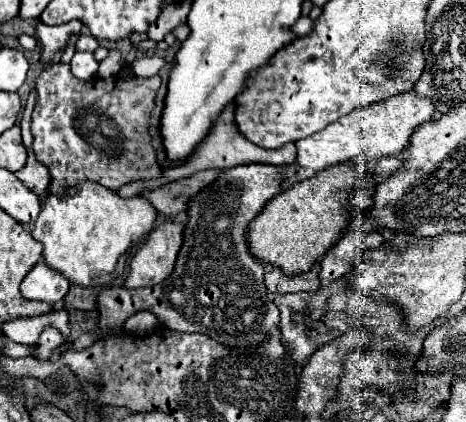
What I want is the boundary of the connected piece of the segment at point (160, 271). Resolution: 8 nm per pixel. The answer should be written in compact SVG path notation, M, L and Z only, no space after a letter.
M163 222L157 226L131 258L131 272L125 286L153 286L163 282L175 268L183 244L183 228L185 224L181 222Z

